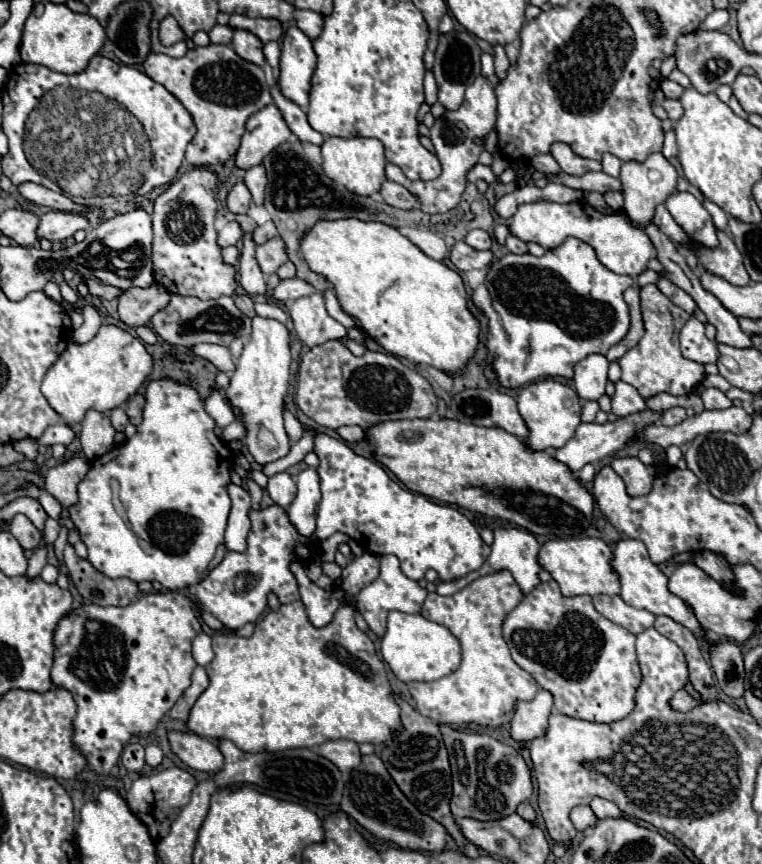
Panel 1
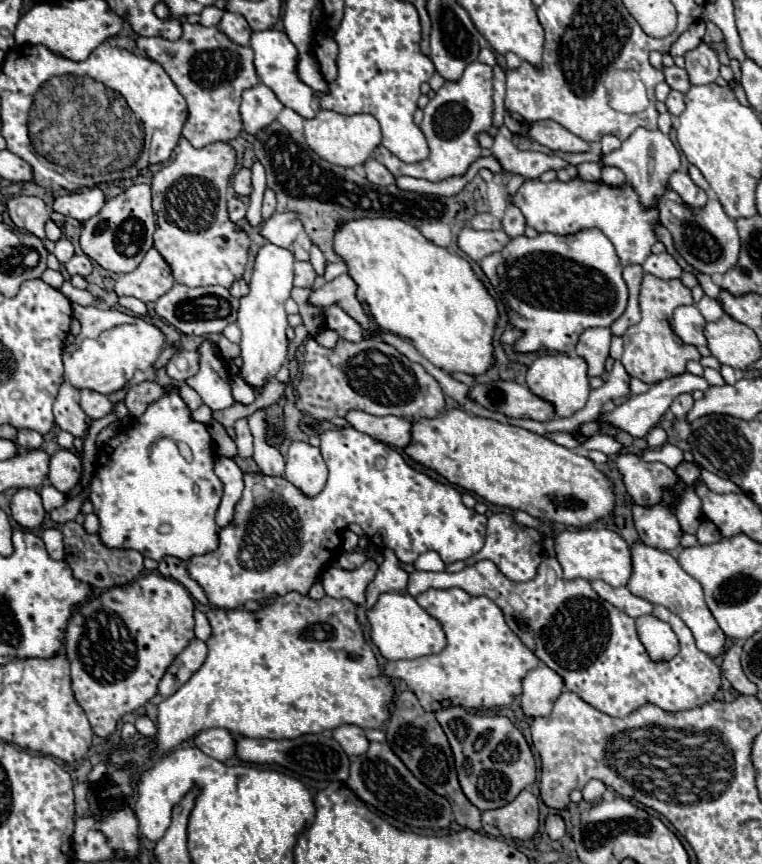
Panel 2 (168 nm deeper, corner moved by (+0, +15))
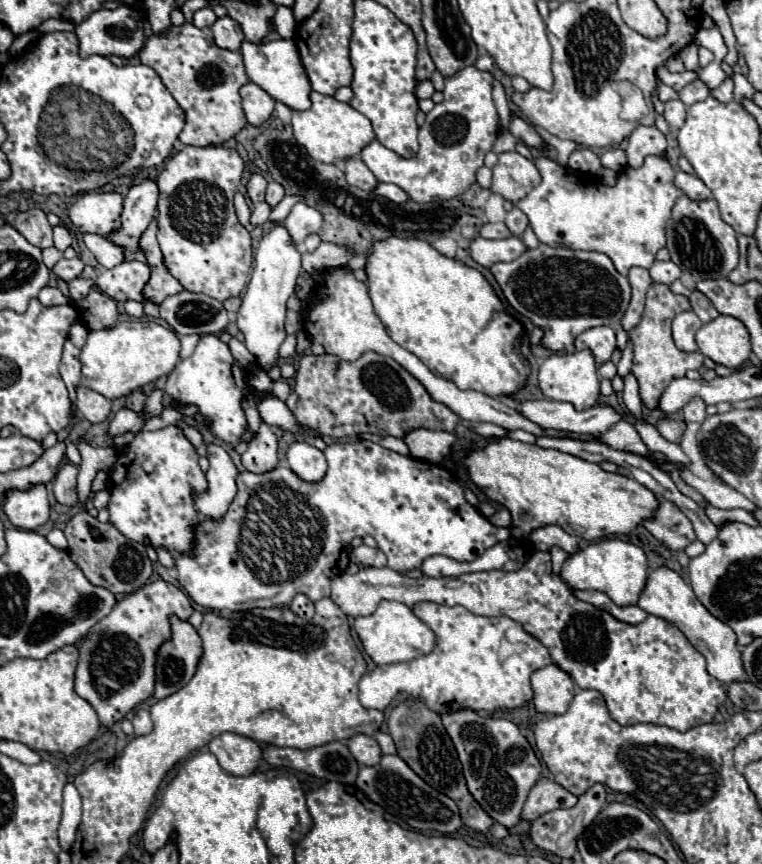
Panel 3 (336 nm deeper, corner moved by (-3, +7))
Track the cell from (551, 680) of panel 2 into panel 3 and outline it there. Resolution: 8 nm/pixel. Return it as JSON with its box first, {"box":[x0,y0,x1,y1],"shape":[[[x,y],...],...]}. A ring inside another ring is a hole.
{"box":[531,663,577,715],"shape":[[[553,663],[531,675],[531,687],[535,693],[533,705],[545,715],[563,715],[577,691],[577,685],[571,681],[571,677],[567,677],[567,673]]]}

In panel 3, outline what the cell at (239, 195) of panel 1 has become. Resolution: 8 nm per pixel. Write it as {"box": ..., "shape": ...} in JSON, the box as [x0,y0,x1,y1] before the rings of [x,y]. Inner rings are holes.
{"box":[247,173,267,203],"shape":[[[253,173],[253,175],[249,177],[249,183],[247,183],[247,195],[251,197],[251,201],[253,201],[253,203],[265,201],[265,189],[267,189],[267,181],[263,179],[263,175]]]}

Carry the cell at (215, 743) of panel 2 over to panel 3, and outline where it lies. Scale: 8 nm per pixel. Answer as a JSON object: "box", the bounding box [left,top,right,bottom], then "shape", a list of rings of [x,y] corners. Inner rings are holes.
{"box":[207,733,261,775],"shape":[[[223,733],[207,747],[217,757],[219,765],[231,775],[249,775],[261,761],[259,745],[237,733]]]}

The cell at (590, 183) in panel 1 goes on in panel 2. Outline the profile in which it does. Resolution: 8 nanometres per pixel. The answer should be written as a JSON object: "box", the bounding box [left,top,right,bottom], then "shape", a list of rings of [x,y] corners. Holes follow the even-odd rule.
{"box":[492,125,568,179],"shape":[[[502,125],[494,137],[492,155],[502,165],[502,171],[512,175],[522,175],[524,179],[540,177],[548,169],[564,169],[568,163],[558,155],[544,155],[538,151],[520,151],[512,145],[512,133]]]}

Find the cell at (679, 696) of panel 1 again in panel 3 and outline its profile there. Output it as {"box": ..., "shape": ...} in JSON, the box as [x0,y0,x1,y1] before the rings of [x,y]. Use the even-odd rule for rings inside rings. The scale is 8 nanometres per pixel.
{"box":[339,551,727,731],"shape":[[[535,551],[533,557],[525,563],[519,571],[485,571],[485,573],[467,573],[461,577],[443,577],[443,579],[411,579],[399,575],[389,567],[363,567],[355,573],[355,587],[353,577],[349,581],[339,581],[339,607],[349,617],[357,615],[371,615],[381,599],[391,599],[413,607],[421,601],[433,601],[441,605],[463,605],[475,615],[507,615],[509,619],[523,625],[523,629],[541,641],[551,655],[551,661],[563,669],[577,687],[581,689],[595,689],[603,695],[605,705],[609,709],[611,719],[619,725],[637,725],[637,723],[655,723],[667,725],[677,731],[687,731],[701,723],[711,723],[719,705],[727,699],[721,683],[711,677],[705,669],[705,657],[689,645],[687,637],[669,621],[649,615],[647,621],[639,625],[629,625],[615,619],[611,613],[593,607],[587,601],[581,601],[573,595],[573,591],[559,579],[559,575],[551,569],[551,555],[547,551]]]}

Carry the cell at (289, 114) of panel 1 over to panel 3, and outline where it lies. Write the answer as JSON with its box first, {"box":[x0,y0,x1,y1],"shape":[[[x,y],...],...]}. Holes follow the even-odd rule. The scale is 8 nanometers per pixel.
{"box":[241,39,311,111],"shape":[[[277,39],[269,43],[249,43],[243,41],[241,55],[245,61],[245,71],[253,83],[265,89],[275,101],[285,103],[293,111],[311,109],[311,83],[307,81],[307,73],[303,69],[297,47],[291,39]]]}

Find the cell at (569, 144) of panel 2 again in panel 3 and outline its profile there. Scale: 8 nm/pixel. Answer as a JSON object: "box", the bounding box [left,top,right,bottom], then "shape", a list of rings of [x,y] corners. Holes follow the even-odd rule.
{"box":[509,115,545,149],"shape":[[[515,115],[511,117],[511,125],[509,125],[509,131],[519,139],[523,141],[527,147],[533,147],[533,149],[541,149],[545,145],[545,139],[531,127],[527,125],[527,121],[523,119],[517,119]]]}

